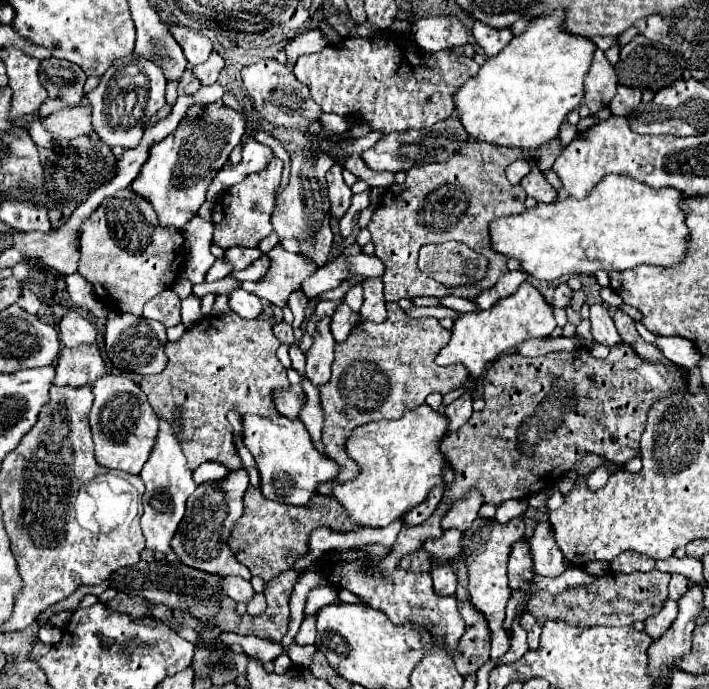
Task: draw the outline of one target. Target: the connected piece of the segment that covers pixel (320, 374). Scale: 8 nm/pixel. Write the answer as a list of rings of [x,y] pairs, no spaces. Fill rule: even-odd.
[[[323,316],[317,322],[315,334],[313,334],[313,344],[305,352],[305,362],[307,362],[307,372],[305,374],[317,388],[323,386],[331,376],[335,338],[331,334],[329,324],[331,324],[331,316]]]

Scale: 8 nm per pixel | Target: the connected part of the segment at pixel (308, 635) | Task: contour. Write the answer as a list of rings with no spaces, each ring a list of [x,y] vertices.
[[[315,616],[311,618],[305,618],[297,636],[295,636],[295,642],[299,646],[307,646],[307,644],[315,644],[315,636],[317,636],[317,630],[315,630]]]

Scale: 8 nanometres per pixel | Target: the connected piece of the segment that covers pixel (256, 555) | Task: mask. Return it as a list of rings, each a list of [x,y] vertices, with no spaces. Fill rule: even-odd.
[[[249,486],[245,492],[245,512],[237,520],[227,544],[237,560],[245,564],[253,576],[269,582],[271,578],[289,570],[299,556],[307,554],[307,538],[311,530],[319,526],[327,526],[337,532],[353,530],[353,522],[331,496],[315,496],[315,502],[309,502],[307,506],[287,506],[267,500],[259,488]]]

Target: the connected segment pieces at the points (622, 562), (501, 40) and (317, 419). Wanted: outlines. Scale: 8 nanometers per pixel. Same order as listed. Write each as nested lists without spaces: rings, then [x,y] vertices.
[[[623,552],[619,558],[613,560],[613,572],[631,574],[635,570],[649,572],[653,568],[655,568],[655,562],[643,554],[637,554],[637,552]]]
[[[475,22],[473,38],[487,56],[493,56],[493,54],[499,54],[511,42],[513,32],[511,28],[493,28],[493,26]]]
[[[303,388],[303,392],[307,394],[307,402],[299,412],[299,420],[305,424],[307,432],[311,432],[313,444],[315,448],[325,454],[325,448],[321,444],[321,428],[323,428],[323,412],[321,412],[321,404],[319,404],[319,390],[317,388]]]

